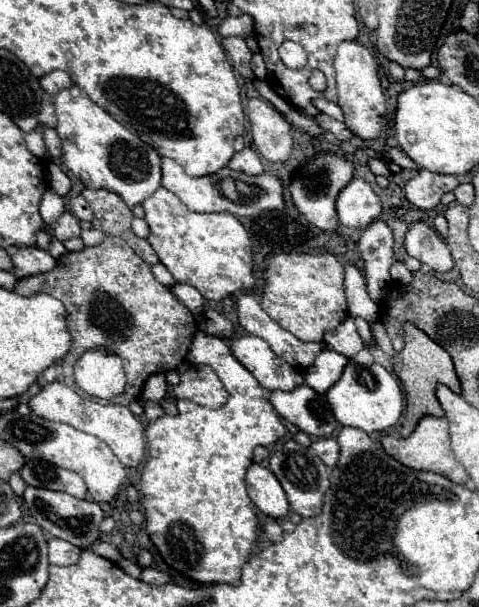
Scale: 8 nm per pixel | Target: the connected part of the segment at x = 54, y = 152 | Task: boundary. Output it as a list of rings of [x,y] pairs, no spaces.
[[[46,128],[46,130],[42,130],[42,134],[44,134],[44,142],[46,142],[46,148],[48,148],[50,156],[54,160],[60,160],[60,156],[62,156],[62,142],[60,142],[60,136],[56,134],[56,130]]]

